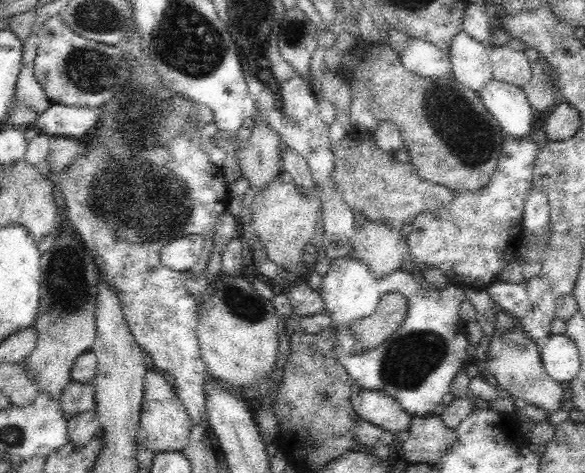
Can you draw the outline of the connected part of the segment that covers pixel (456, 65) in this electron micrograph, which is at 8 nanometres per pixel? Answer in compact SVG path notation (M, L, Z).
M461 30L454 35L448 51L450 55L450 75L475 93L493 79L493 67L488 58L488 49Z

